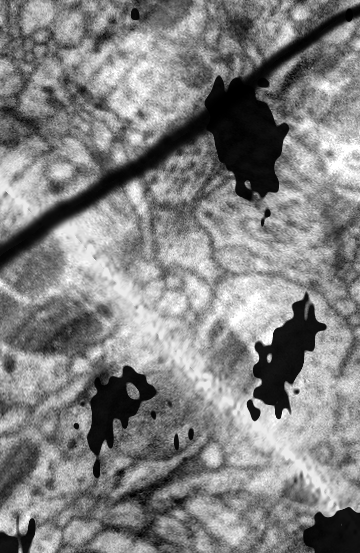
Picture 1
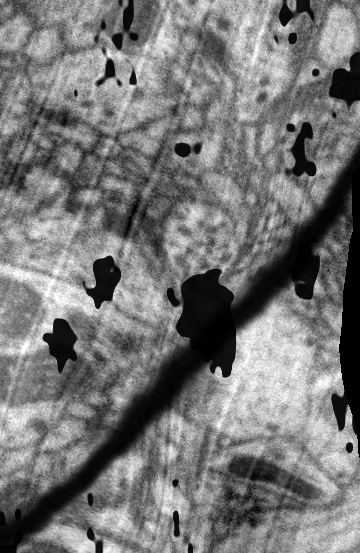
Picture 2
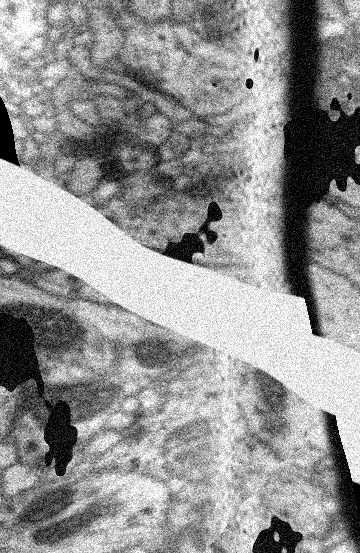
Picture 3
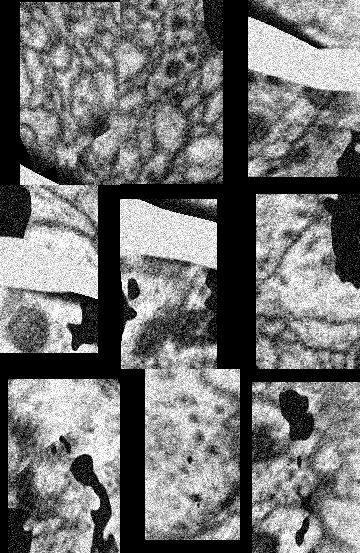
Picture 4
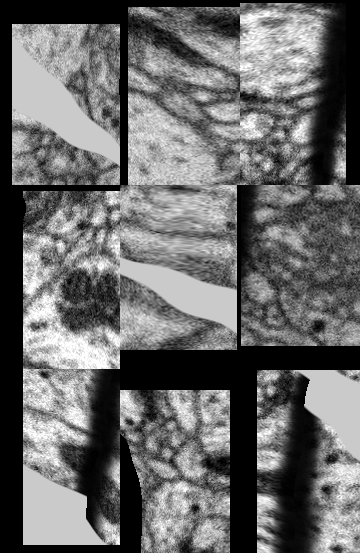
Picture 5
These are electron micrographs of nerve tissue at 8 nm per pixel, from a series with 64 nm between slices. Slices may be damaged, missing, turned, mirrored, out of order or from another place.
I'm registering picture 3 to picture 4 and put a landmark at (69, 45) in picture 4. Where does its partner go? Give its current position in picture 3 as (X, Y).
(40, 92)

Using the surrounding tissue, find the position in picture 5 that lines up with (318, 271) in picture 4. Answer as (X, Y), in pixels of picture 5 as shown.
(49, 328)

